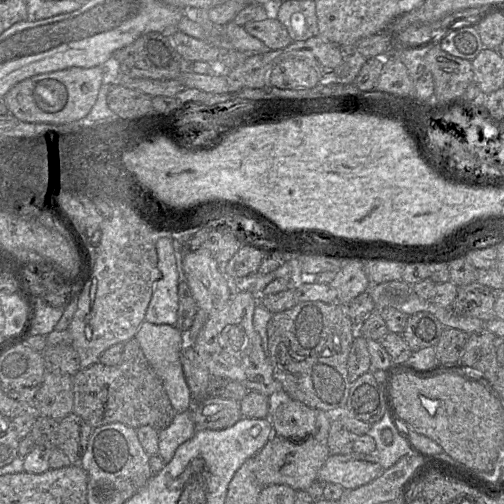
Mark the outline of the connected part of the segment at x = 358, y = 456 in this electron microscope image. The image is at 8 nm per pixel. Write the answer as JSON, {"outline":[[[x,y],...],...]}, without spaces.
{"outline":[[[376,450],[371,454],[362,454],[354,451],[349,454],[330,454],[318,472],[317,481],[335,483],[342,486],[345,490],[350,490],[373,481],[379,477],[383,471],[384,469],[376,455]]]}

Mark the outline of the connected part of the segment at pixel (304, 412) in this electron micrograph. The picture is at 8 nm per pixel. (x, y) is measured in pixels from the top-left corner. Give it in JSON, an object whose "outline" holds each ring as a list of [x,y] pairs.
{"outline":[[[290,398],[284,399],[268,418],[276,436],[304,441],[314,431],[317,412],[304,403]]]}

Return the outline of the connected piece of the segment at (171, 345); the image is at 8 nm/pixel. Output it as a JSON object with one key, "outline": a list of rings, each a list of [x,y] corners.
{"outline":[[[142,322],[135,335],[147,361],[161,379],[164,390],[177,413],[185,412],[193,405],[190,389],[186,382],[180,361],[181,350],[185,346],[185,334],[175,325]]]}

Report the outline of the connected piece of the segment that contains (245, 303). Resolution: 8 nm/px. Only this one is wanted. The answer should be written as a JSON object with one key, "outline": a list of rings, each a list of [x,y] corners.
{"outline":[[[234,291],[222,308],[209,312],[207,321],[195,340],[194,350],[212,377],[237,381],[249,391],[269,396],[274,392],[284,391],[282,384],[273,377],[273,366],[253,326],[257,304],[258,295]]]}

